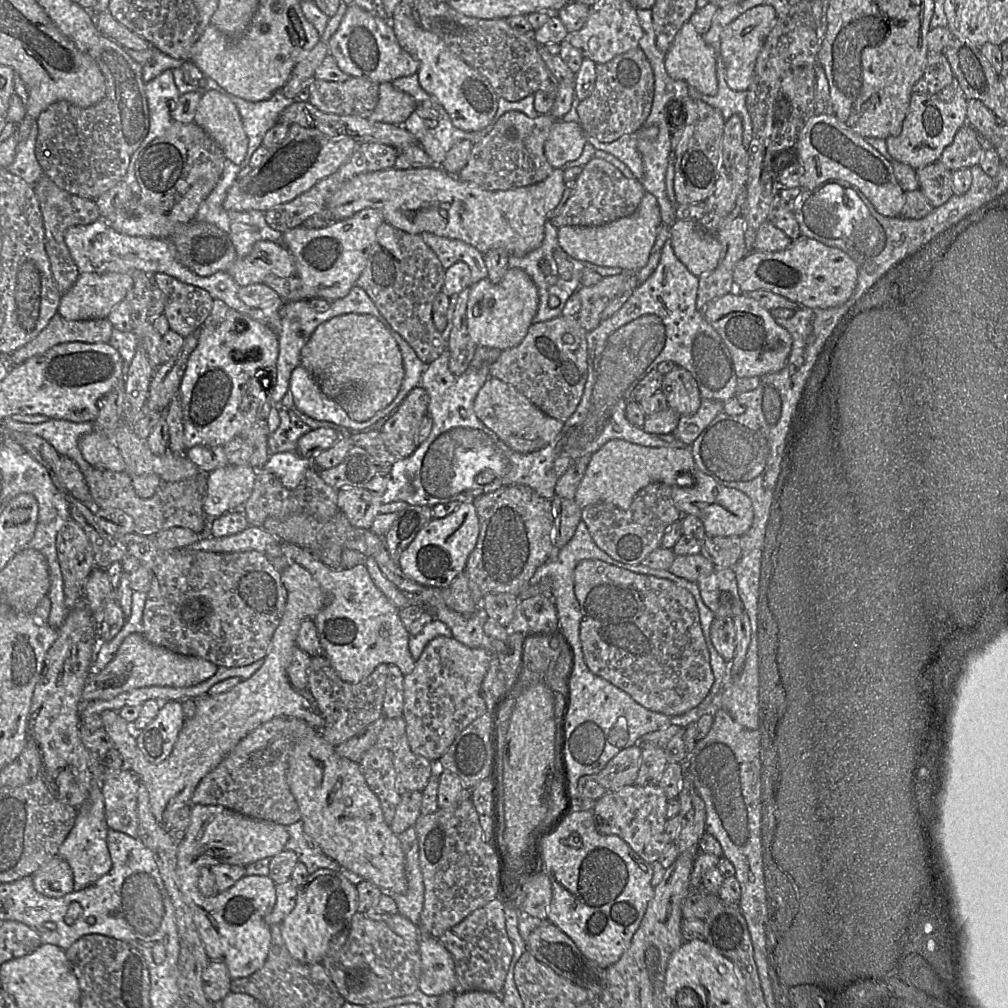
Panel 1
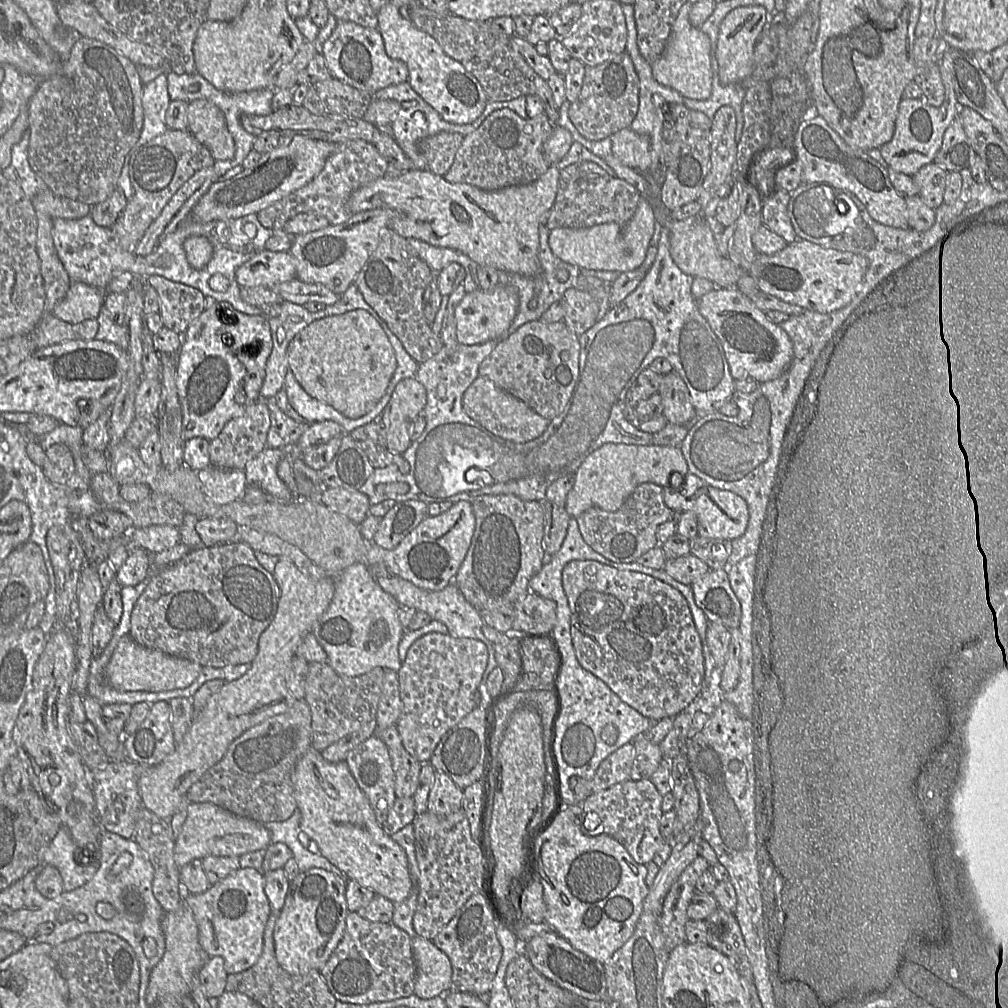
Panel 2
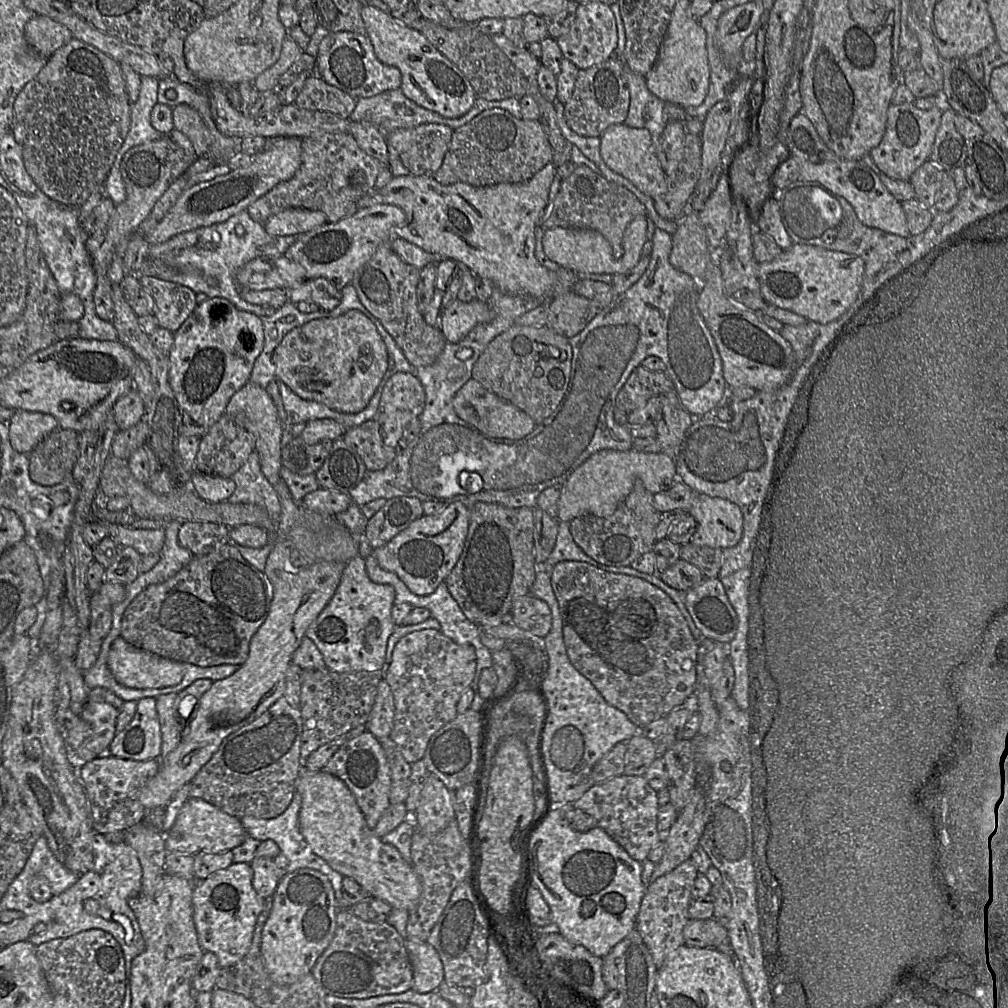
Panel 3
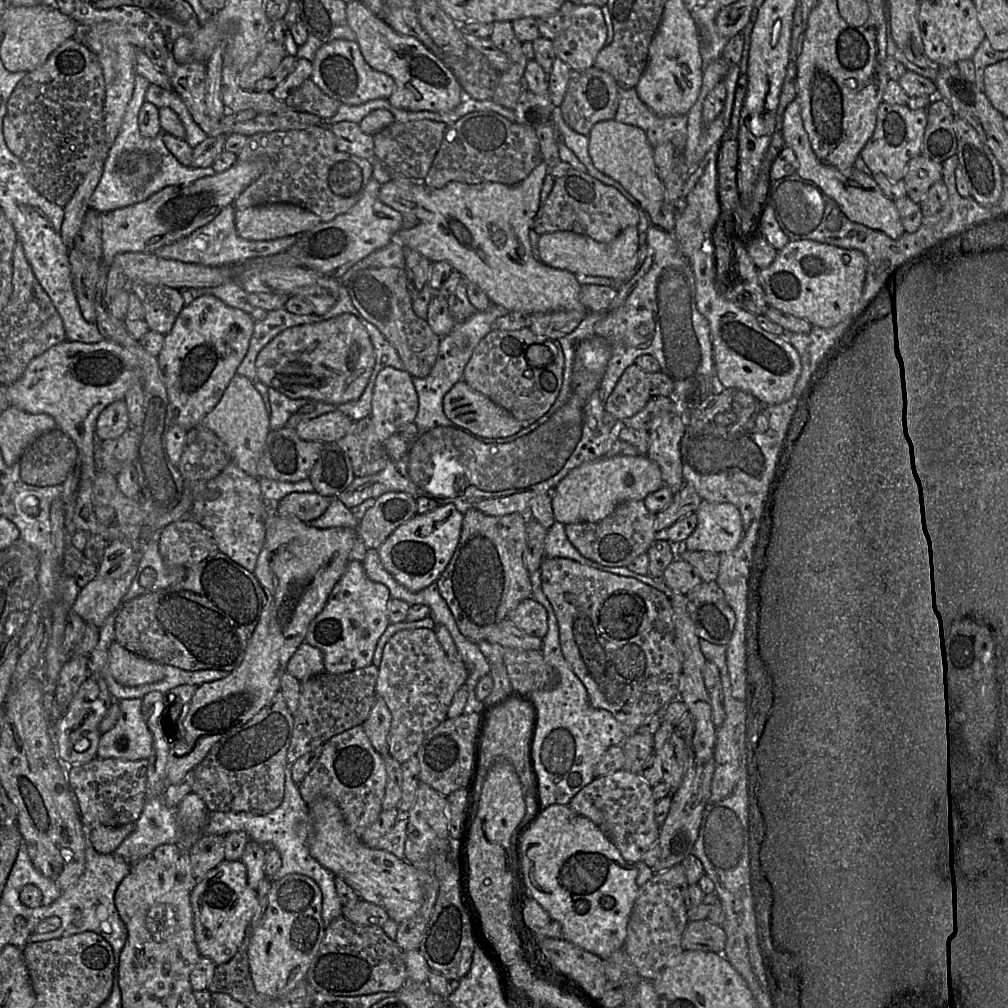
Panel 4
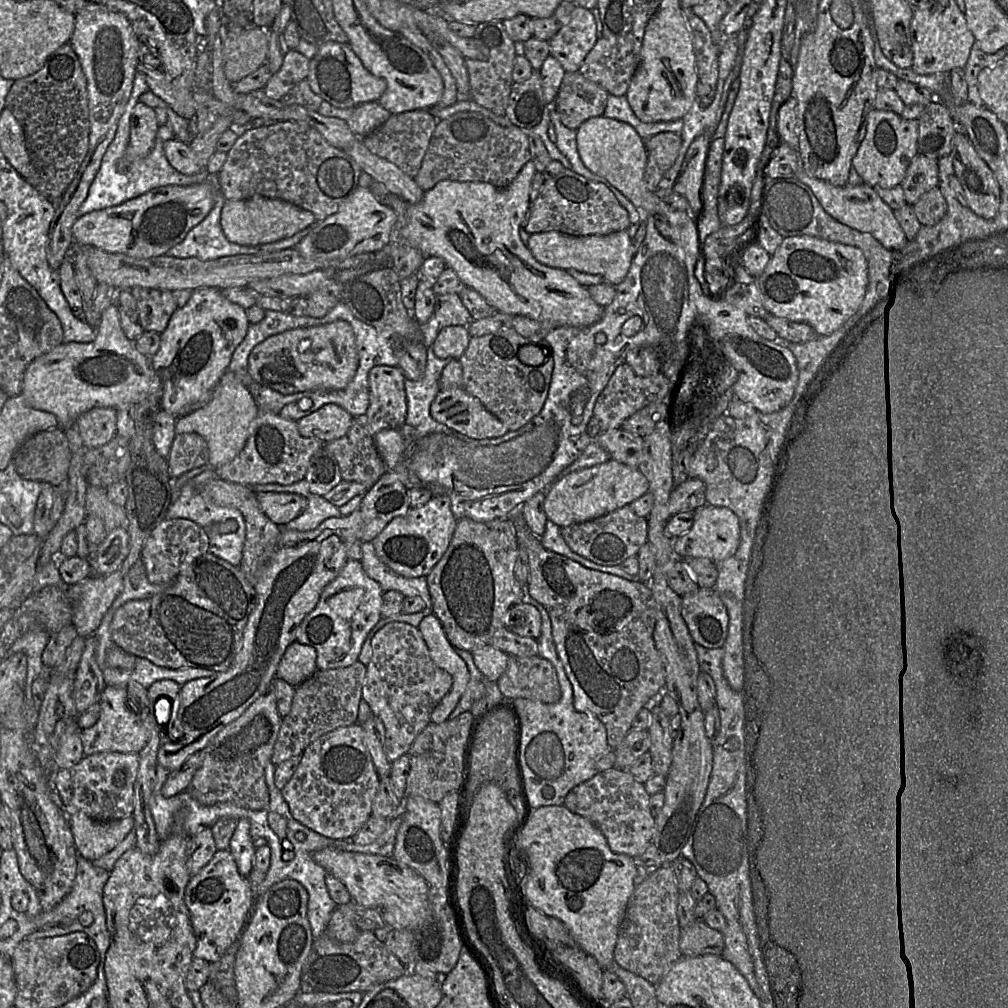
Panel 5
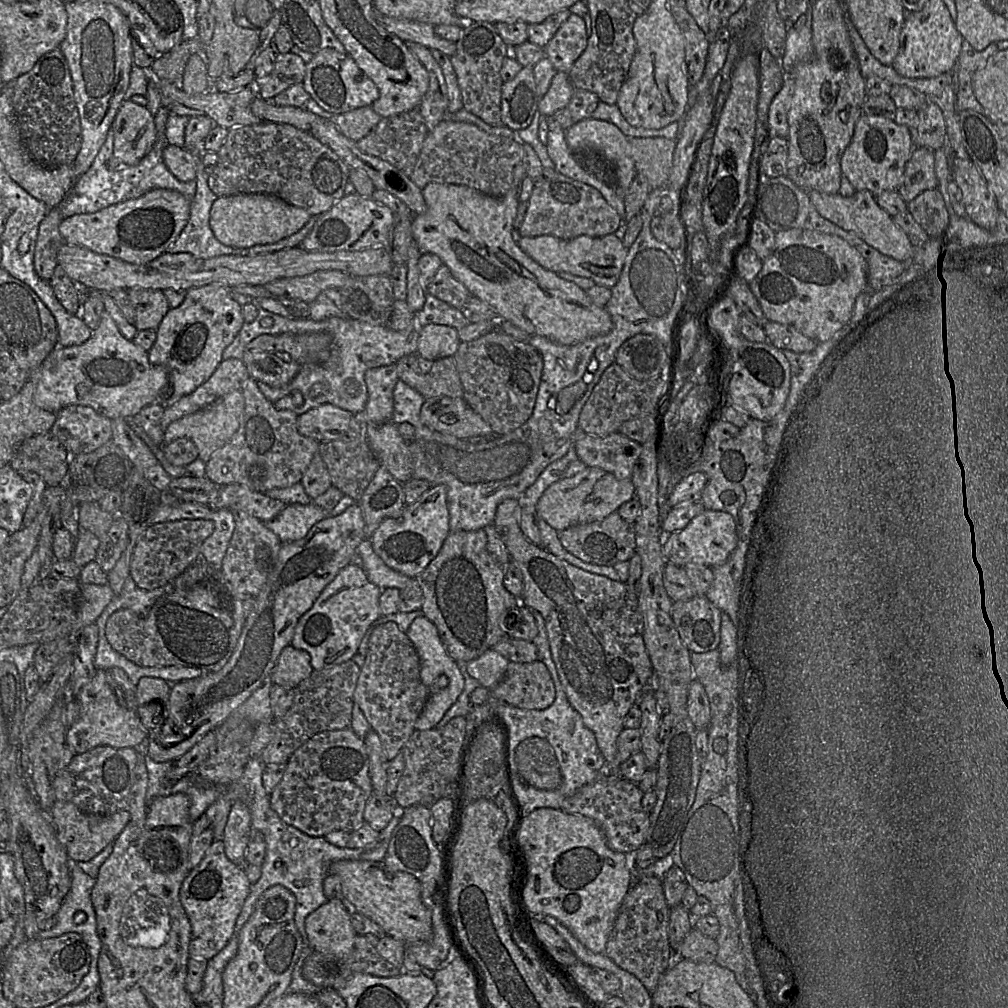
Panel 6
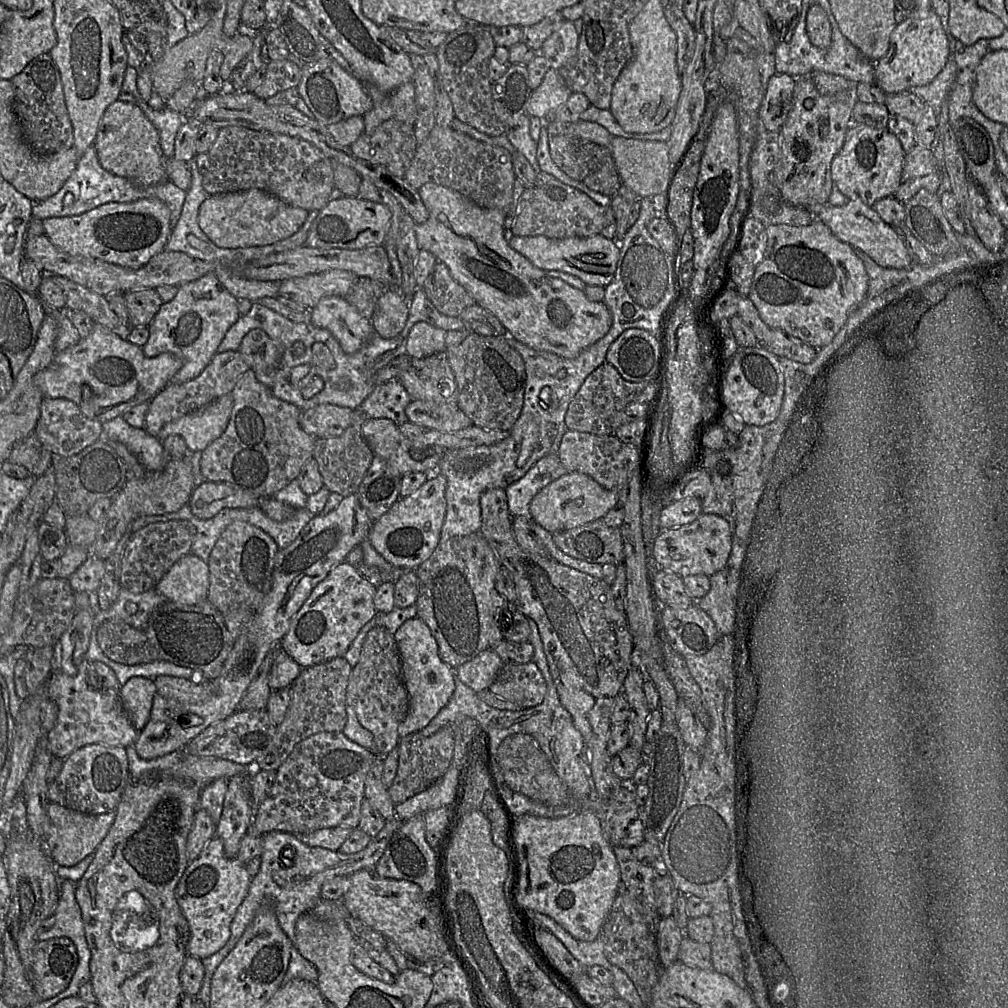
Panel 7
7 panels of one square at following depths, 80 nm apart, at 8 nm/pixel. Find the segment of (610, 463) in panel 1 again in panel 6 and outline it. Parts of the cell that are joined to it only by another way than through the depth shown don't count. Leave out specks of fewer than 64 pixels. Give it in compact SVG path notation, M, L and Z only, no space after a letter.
M586 467L548 487L540 497L536 511L540 519L559 532L572 526L601 520L634 497L635 487L631 479L617 479L612 473L600 468Z

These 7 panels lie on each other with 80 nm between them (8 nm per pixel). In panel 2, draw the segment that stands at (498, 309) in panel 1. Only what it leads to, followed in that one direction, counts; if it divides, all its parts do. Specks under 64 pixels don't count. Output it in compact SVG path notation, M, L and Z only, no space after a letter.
M512 285L491 291L478 289L467 293L455 308L456 335L460 344L476 345L491 340L502 340L514 320L519 306L517 290Z

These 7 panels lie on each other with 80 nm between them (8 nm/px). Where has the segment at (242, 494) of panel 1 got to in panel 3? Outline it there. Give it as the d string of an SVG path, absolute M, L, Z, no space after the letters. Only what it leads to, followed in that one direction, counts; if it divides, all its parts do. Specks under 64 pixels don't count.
M194 472L190 478L190 487L203 500L221 503L233 494L236 485L231 477Z

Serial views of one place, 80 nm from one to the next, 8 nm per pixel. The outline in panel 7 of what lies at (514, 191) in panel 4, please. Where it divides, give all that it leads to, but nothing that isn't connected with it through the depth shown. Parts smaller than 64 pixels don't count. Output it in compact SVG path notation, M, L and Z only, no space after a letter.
M426 183L417 191L429 213L426 222L415 225L419 248L430 252L444 263L453 279L467 291L475 303L500 321L508 336L535 350L574 359L607 334L612 325L612 317L604 303L590 301L583 291L549 276L546 271L534 266L509 246L504 237L504 211L481 208L459 192L435 183Z

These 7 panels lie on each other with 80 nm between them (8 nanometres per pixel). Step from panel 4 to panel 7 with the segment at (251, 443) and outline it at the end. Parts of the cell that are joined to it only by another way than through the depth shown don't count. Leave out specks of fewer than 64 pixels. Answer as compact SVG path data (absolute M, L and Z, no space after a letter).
M225 395L216 401L168 423L158 435L162 442L170 435L184 439L192 452L202 452L225 431L233 408L233 397Z

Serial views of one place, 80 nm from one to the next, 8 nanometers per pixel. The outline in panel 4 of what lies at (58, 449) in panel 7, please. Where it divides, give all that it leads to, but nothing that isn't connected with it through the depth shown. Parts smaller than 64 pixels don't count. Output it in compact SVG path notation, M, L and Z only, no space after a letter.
M124 399L107 406L99 415L96 424L96 438L99 442L118 438L130 428L127 405Z

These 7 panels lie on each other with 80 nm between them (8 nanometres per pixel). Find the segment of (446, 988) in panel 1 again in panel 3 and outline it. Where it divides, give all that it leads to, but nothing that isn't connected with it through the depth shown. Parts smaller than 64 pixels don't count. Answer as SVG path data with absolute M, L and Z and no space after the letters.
M405 940L405 947L413 969L413 987L418 993L434 992L444 982L441 959L427 941Z

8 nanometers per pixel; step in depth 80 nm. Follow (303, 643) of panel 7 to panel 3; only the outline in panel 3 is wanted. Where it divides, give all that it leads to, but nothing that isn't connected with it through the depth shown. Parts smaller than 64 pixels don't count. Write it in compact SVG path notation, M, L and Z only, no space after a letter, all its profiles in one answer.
M356 556L345 564L341 581L332 599L310 625L306 637L317 645L326 668L333 672L385 672L388 640L396 628L392 618L394 604L393 587L374 583L368 576L365 559Z

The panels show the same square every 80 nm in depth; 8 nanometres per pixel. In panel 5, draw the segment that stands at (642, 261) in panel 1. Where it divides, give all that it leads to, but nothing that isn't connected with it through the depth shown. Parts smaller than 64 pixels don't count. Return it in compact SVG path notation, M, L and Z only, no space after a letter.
M627 230L604 236L571 236L557 231L540 232L530 235L526 246L534 258L543 265L600 275L613 286L624 280L635 255L635 247Z

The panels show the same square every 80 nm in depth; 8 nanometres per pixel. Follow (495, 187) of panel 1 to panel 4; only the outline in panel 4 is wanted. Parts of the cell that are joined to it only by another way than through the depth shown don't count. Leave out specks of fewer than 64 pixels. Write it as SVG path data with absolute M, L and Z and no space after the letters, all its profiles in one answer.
M472 112L447 125L432 165L422 182L440 189L450 182L515 185L543 162L540 141L530 126L510 121L495 112Z

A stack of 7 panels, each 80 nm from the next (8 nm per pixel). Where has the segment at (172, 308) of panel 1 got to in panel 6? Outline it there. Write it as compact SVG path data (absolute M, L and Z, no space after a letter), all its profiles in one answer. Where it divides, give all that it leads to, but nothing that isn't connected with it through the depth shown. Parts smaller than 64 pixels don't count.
M127 290L135 309L135 327L140 330L157 330L165 315L171 309L162 290Z

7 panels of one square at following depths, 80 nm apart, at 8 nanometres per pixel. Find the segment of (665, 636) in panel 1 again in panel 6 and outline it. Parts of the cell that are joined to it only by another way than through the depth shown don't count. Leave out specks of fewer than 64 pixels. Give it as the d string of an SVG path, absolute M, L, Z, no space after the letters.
M509 498L501 502L492 524L505 544L511 562L522 572L523 591L519 603L539 612L545 620L551 654L561 685L570 705L595 735L598 749L605 760L603 775L618 775L616 742L625 728L624 718L630 708L638 704L644 691L651 689L654 684L653 667L643 639L644 621L638 606L638 583L627 589L626 582L585 571L530 542L520 528L517 499Z

